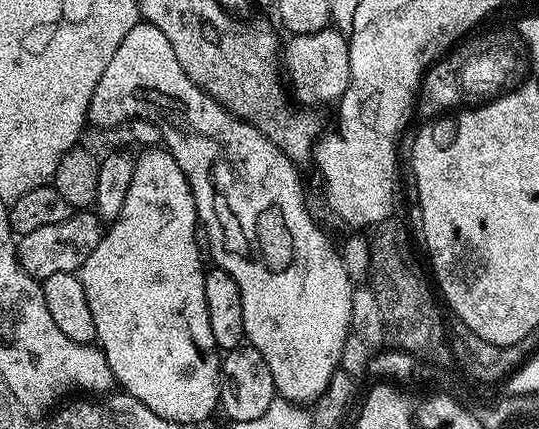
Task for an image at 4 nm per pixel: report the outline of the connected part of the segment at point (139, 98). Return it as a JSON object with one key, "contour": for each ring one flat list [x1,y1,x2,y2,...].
{"contour":[[146,21,139,22,132,31,125,33,125,41,121,41,117,53,113,53,109,65,105,65,105,73,101,73,101,81,97,81,97,89,93,89,93,97,87,106,87,123,90,126,115,127,118,123,126,124,132,119,153,121,153,125,161,129,166,150,170,151,177,165,181,165,181,173,185,173,189,181,189,189,195,198,195,214,201,224,202,234,205,236,205,247,209,252,210,262,214,266,225,269,225,273,229,273,229,277,237,281,237,289,241,291,241,317,246,342,255,347,257,353,261,353,261,357,265,357,265,365,269,365,269,373,273,373,273,385,278,398,300,405,314,404,315,400,319,399,321,393,325,391,325,385,329,385,329,377,333,377,333,373,340,370,341,349,351,331,351,310,355,287,351,274,345,269,342,254,337,250,336,244,334,247,327,240,322,229,315,224,310,209,307,208,307,199,303,196,303,183,299,180,300,168,295,160,289,158,280,147,273,145,273,141,269,141,269,137,260,133,252,123,245,123,242,119,238,119,236,115,226,111,214,97,202,91,188,77,185,69,181,69,181,61,177,61,177,53,173,53,173,45,169,45,169,37,165,37,161,29,157,29,152,23]]}

